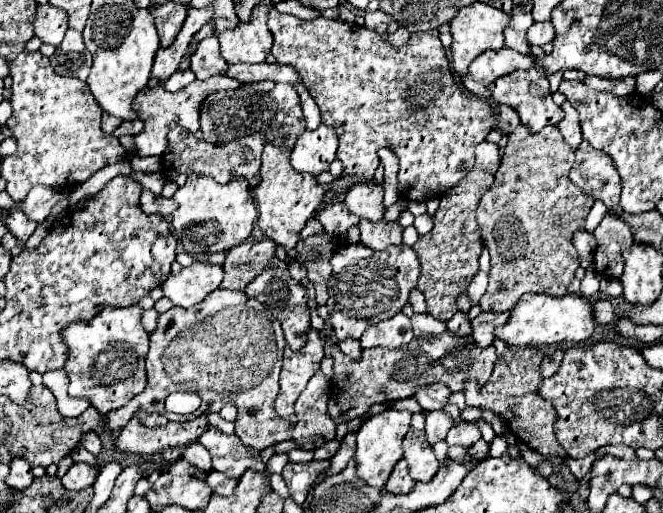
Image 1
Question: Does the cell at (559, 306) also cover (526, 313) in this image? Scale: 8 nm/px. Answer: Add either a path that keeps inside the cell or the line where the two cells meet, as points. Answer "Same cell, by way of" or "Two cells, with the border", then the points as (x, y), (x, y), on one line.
Same cell, by way of (542, 312)

